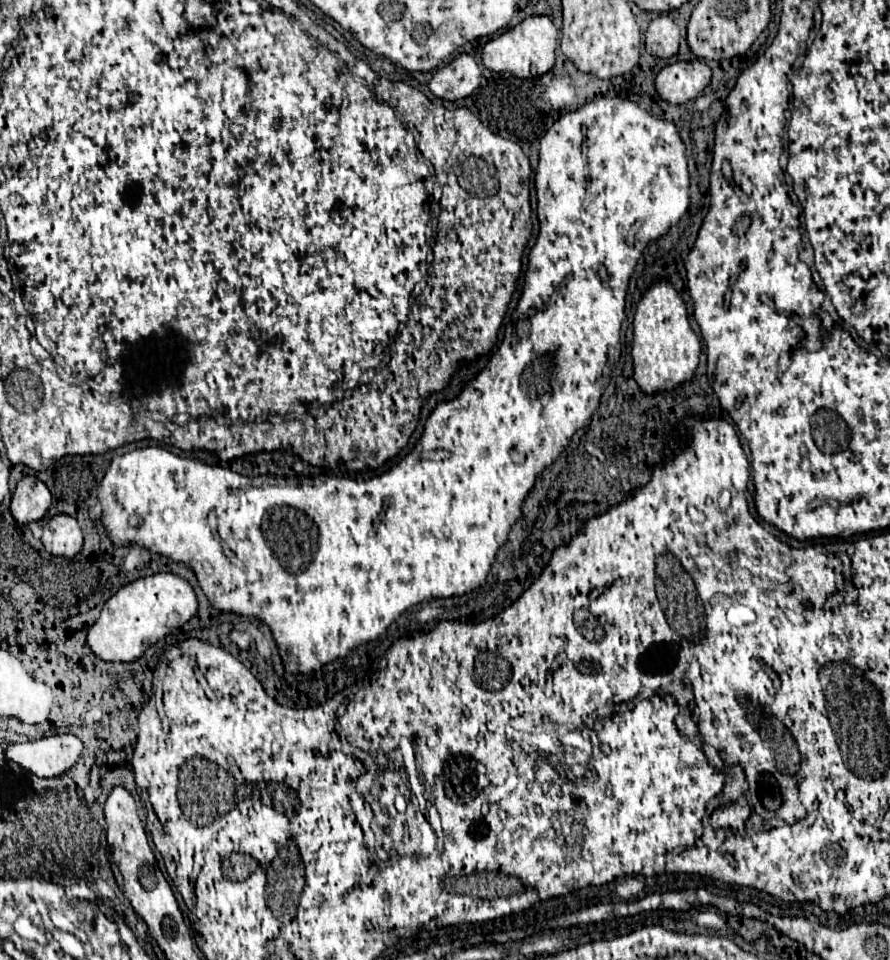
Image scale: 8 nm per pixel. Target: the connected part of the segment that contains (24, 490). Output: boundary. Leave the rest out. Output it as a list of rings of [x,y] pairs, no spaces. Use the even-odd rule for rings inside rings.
[[[24,477],[12,495],[10,511],[14,519],[22,525],[40,521],[52,505],[52,495],[48,487],[38,477]]]

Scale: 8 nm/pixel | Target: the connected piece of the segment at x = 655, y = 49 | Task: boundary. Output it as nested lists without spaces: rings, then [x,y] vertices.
[[[668,15],[654,17],[646,29],[646,51],[660,59],[670,59],[678,53],[680,29]]]

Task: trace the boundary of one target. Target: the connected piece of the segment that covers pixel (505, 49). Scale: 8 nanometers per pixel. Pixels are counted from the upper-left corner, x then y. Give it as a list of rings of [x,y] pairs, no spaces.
[[[534,15],[534,17],[524,19],[516,27],[492,37],[484,45],[482,63],[486,69],[490,69],[494,73],[512,73],[520,79],[540,77],[554,67],[554,57],[556,57],[559,39],[560,31],[556,29],[556,25],[552,23],[550,17]]]

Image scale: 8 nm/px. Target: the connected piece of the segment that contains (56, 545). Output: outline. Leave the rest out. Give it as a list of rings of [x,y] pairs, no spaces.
[[[56,515],[44,525],[44,549],[52,555],[74,557],[82,549],[82,531],[74,517]]]

